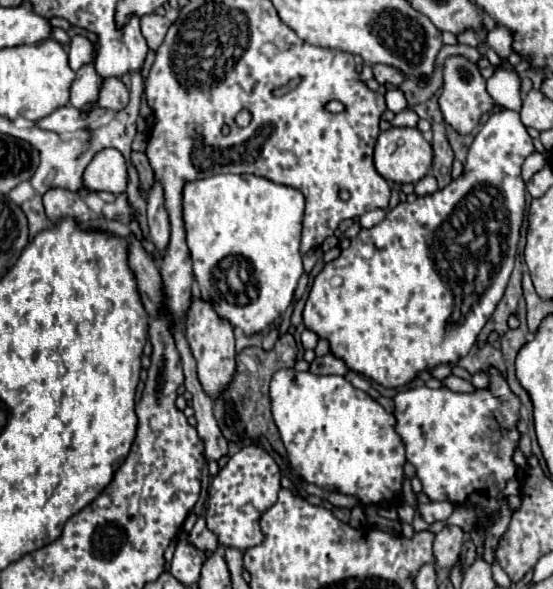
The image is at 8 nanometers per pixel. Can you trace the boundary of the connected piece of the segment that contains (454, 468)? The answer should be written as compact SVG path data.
M498 369L490 371L490 389L476 389L474 393L454 393L448 387L430 389L430 387L416 387L400 391L394 397L394 417L396 417L396 433L402 439L406 449L406 459L416 467L416 475L422 481L422 491L430 497L430 501L444 501L450 499L458 505L474 505L478 511L478 521L486 529L486 545L484 545L484 559L488 563L494 561L494 551L498 547L500 537L508 529L512 511L506 503L498 505L498 493L506 485L508 479L516 475L516 465L512 461L512 453L518 447L518 413L520 401L510 391L506 379L500 375Z

